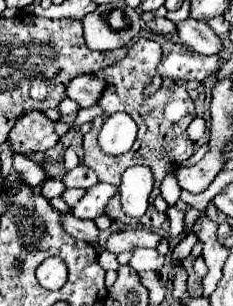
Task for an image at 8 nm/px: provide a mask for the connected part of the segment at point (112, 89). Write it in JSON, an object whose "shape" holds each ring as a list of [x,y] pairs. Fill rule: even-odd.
{"shape":[[[139,39],[139,41],[127,51],[127,55],[125,55],[119,63],[115,63],[115,65],[111,65],[111,67],[103,69],[103,71],[99,71],[99,73],[95,73],[97,79],[105,81],[105,89],[103,89],[99,101],[97,101],[97,105],[103,109],[103,117],[95,117],[95,119],[93,119],[93,127],[91,127],[91,131],[89,131],[87,135],[83,135],[83,149],[85,149],[83,163],[85,163],[87,167],[91,167],[91,169],[97,173],[97,179],[99,179],[99,181],[105,181],[105,183],[111,183],[111,185],[119,187],[121,173],[123,173],[127,167],[133,167],[133,165],[147,165],[147,167],[151,167],[151,171],[153,171],[153,175],[155,175],[155,185],[153,185],[153,193],[151,193],[151,205],[149,205],[147,213],[145,213],[141,219],[131,219],[131,217],[127,217],[127,215],[123,213],[121,203],[119,203],[119,193],[115,193],[115,195],[109,199],[109,205],[107,205],[107,209],[105,209],[105,215],[107,215],[111,221],[121,221],[121,223],[125,223],[125,225],[129,225],[129,227],[159,229],[159,227],[165,223],[167,215],[165,215],[165,213],[159,213],[159,211],[155,209],[153,199],[159,195],[159,185],[161,185],[161,181],[165,179],[165,175],[171,173],[173,167],[177,167],[177,165],[181,165],[185,159],[189,159],[189,157],[193,155],[193,151],[195,151],[193,143],[191,143],[189,137],[187,137],[187,125],[195,119],[195,105],[193,105],[191,97],[187,95],[187,89],[179,85],[179,87],[175,87],[173,91],[167,91],[167,93],[165,93],[163,89],[159,89],[159,91],[157,91],[155,95],[151,95],[151,97],[145,97],[145,95],[143,95],[145,85],[147,85],[147,83],[153,79],[153,75],[157,73],[157,65],[159,65],[159,61],[161,61],[161,45],[159,45],[157,41],[151,41],[151,39]],[[115,111],[125,111],[125,113],[129,113],[129,115],[135,119],[137,127],[139,127],[135,145],[131,147],[131,151],[127,151],[127,153],[121,155],[121,157],[109,157],[109,155],[103,155],[101,149],[99,149],[99,143],[97,143],[97,133],[99,133],[99,127],[101,127],[103,119],[105,119],[107,115],[115,113]]]}

